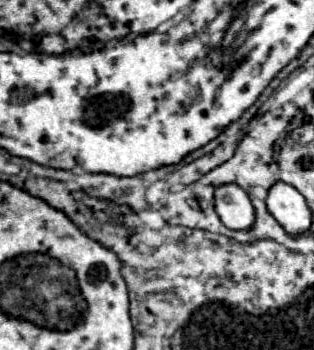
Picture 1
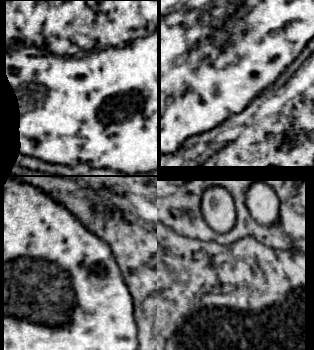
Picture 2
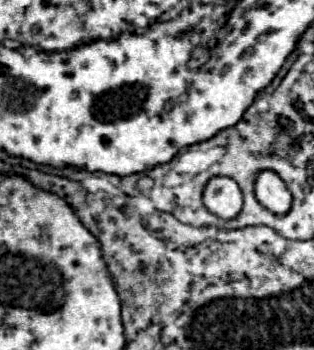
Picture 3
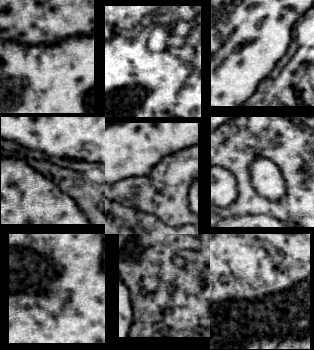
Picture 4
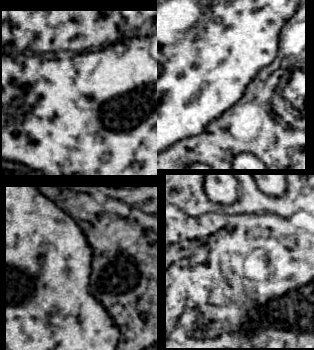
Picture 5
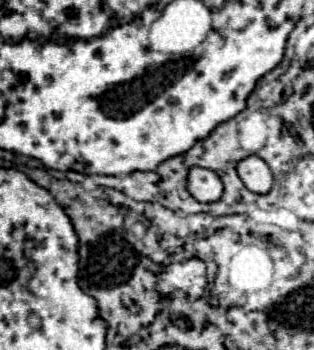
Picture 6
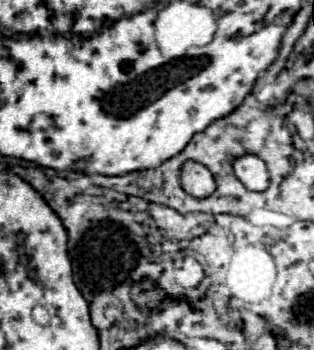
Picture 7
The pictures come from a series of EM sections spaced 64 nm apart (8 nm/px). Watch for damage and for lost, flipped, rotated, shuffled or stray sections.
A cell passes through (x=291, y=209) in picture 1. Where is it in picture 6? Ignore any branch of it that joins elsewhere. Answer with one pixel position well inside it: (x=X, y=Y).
(x=255, y=173)

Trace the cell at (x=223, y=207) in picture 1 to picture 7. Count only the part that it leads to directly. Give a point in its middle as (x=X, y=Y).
(x=197, y=180)

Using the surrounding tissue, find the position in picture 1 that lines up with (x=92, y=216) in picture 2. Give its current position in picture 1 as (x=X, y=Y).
(x=91, y=217)

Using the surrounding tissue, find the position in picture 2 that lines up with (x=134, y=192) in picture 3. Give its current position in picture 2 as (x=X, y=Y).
(x=136, y=191)

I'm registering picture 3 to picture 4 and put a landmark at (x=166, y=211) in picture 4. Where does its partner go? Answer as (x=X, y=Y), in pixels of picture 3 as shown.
(x=178, y=205)

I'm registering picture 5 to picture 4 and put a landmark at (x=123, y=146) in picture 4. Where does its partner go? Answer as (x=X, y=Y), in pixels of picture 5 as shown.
(x=136, y=151)

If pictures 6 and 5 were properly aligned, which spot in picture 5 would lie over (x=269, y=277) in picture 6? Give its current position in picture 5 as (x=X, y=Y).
(x=278, y=274)

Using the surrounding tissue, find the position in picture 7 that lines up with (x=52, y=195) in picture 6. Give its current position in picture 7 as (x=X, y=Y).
(x=47, y=193)

